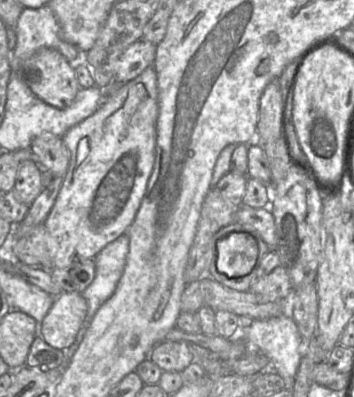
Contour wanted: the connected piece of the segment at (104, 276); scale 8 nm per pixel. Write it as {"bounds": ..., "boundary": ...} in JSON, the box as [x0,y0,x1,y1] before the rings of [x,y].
{"bounds":[59,233,129,372],"boundary":[[[125,233],[107,244],[94,258],[95,277],[82,293],[87,302],[86,318],[74,343],[64,351],[64,359],[59,368],[65,372],[80,345],[86,329],[97,310],[113,295],[120,280],[129,251],[129,237]]]}

